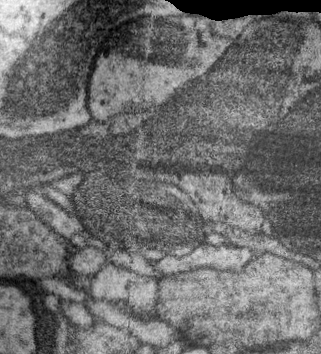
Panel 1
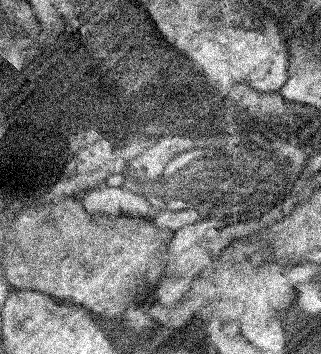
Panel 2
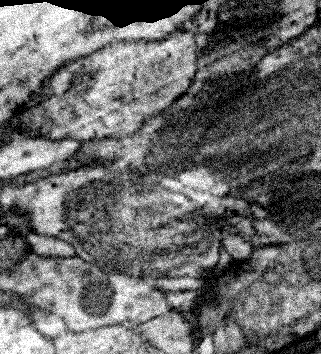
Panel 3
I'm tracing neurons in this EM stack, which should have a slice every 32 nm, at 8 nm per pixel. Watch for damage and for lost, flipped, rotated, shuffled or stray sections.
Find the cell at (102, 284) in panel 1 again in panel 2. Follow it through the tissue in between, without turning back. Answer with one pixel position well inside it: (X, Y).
(194, 246)

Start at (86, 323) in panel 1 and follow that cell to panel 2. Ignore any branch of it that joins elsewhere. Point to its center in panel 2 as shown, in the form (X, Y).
(294, 274)

